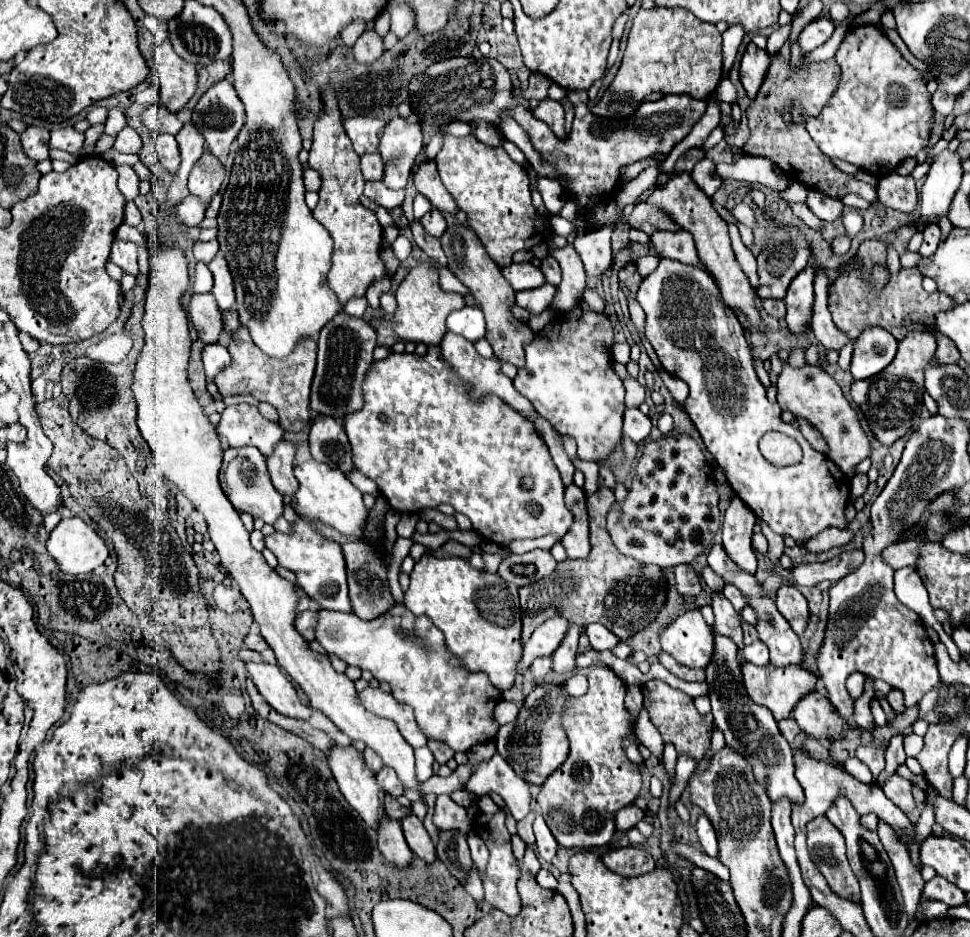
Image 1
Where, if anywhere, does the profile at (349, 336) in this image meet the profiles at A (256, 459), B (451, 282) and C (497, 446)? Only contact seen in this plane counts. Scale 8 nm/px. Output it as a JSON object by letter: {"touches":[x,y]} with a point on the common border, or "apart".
{"A":"apart","B":"apart","C":{"touches":[362,393]}}

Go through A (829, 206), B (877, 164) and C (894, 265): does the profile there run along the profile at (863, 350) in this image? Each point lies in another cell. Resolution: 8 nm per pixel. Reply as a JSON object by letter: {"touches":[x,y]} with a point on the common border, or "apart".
{"A":"apart","B":"apart","C":"apart"}

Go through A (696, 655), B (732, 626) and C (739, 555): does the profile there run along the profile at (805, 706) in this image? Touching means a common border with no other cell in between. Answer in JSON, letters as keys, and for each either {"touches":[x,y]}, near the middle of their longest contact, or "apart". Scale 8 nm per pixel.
{"A":"apart","B":"apart","C":"apart"}

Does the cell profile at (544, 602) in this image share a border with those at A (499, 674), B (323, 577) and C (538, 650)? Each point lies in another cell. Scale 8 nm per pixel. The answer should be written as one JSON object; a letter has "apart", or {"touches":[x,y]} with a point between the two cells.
{"A":{"touches":[520,616]},"B":"apart","C":{"touches":[543,622]}}

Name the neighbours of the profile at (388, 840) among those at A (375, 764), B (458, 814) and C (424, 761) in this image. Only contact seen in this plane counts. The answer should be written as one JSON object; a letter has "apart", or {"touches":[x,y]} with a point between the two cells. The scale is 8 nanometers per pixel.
{"A":"apart","B":"apart","C":"apart"}

